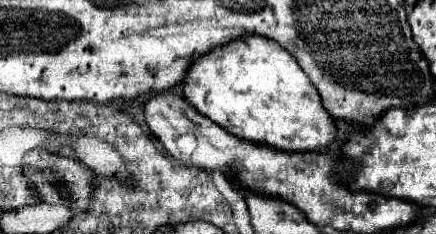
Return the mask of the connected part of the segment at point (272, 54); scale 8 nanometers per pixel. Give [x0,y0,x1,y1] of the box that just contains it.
[183,34,335,152]

